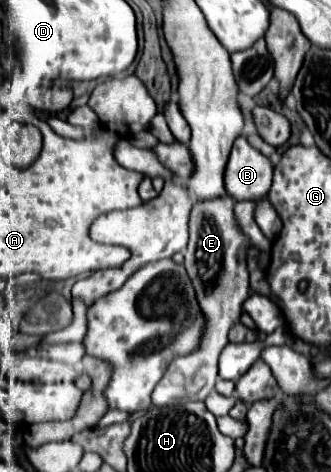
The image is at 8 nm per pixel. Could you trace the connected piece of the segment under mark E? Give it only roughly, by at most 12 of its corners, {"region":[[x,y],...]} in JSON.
{"region":[[235,201],[191,209],[185,269],[207,327],[153,405],[203,401],[251,289]]}

